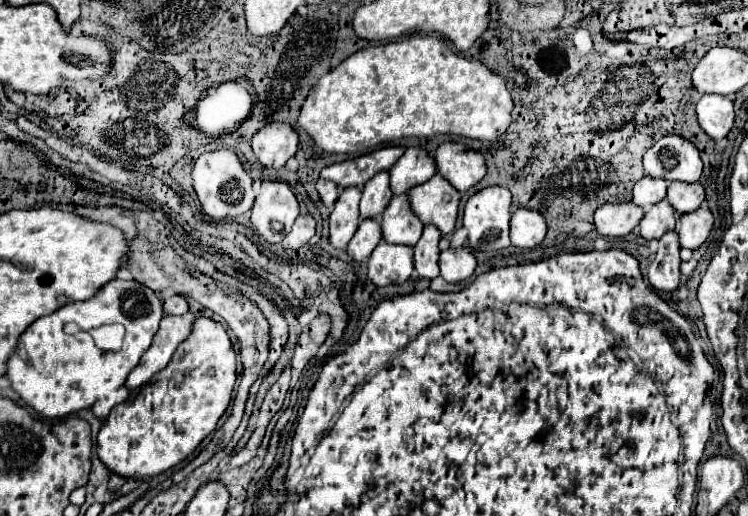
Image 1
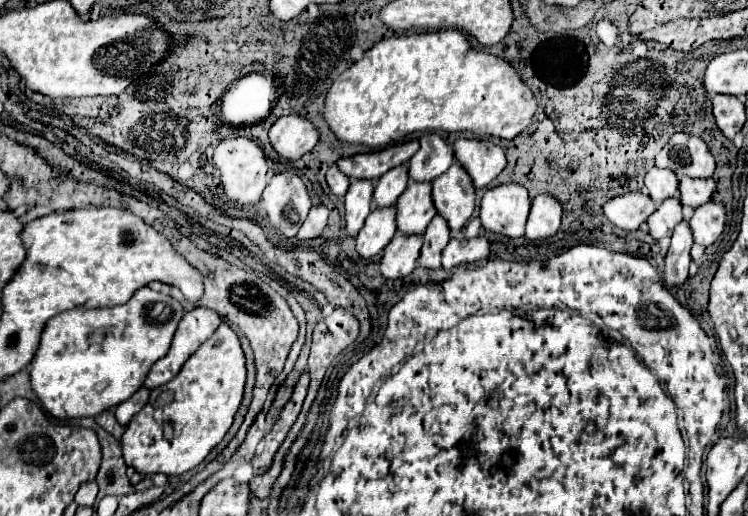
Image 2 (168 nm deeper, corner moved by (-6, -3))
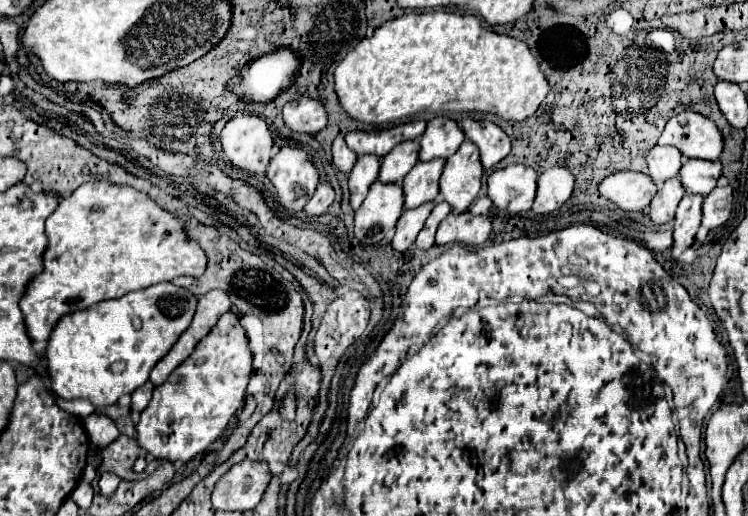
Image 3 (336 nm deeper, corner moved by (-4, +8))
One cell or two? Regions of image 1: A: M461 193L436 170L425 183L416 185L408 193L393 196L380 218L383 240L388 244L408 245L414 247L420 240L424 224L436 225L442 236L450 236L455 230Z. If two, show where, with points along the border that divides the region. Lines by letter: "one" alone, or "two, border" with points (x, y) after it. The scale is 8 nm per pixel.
A: two, border (408, 193), (408, 203), (423, 224)

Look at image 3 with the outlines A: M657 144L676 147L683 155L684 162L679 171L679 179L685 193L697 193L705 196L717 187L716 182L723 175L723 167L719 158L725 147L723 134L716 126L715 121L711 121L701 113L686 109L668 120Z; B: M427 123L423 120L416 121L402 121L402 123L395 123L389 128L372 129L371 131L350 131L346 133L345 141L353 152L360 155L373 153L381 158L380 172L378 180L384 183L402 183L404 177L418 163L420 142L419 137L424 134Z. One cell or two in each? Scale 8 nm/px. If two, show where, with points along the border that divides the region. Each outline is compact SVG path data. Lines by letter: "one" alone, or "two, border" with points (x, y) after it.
A: two, border (684, 159), (696, 157), (718, 160)
B: two, border (418, 140), (403, 140), (381, 158)

